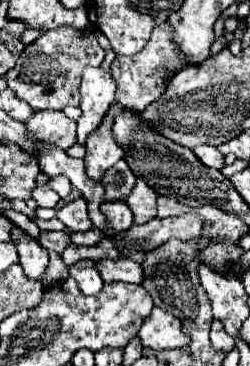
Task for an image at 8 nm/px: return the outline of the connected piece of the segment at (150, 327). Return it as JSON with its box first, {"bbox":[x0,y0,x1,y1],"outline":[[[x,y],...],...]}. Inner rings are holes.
{"bbox":[139,308,191,350],"outline":[[[153,308],[151,318],[143,322],[139,330],[139,338],[143,340],[143,346],[149,346],[153,350],[185,348],[191,342],[191,338],[183,332],[181,320],[159,308]]]}

